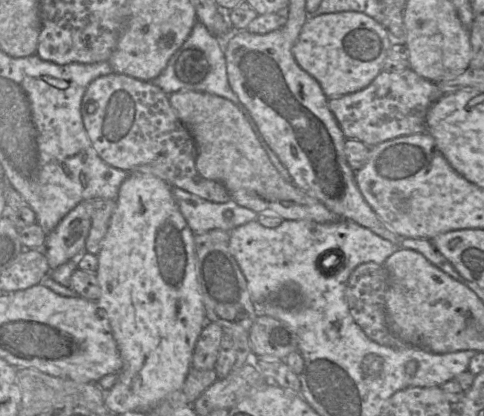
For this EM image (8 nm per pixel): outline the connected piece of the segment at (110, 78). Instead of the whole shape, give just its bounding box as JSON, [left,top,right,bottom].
[81,73,230,203]

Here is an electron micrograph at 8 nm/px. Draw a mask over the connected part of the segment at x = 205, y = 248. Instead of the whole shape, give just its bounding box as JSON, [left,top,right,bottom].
[194,230,258,332]

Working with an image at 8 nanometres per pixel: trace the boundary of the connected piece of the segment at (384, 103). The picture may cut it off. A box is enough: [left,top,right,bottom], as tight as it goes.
[328,68,442,147]

